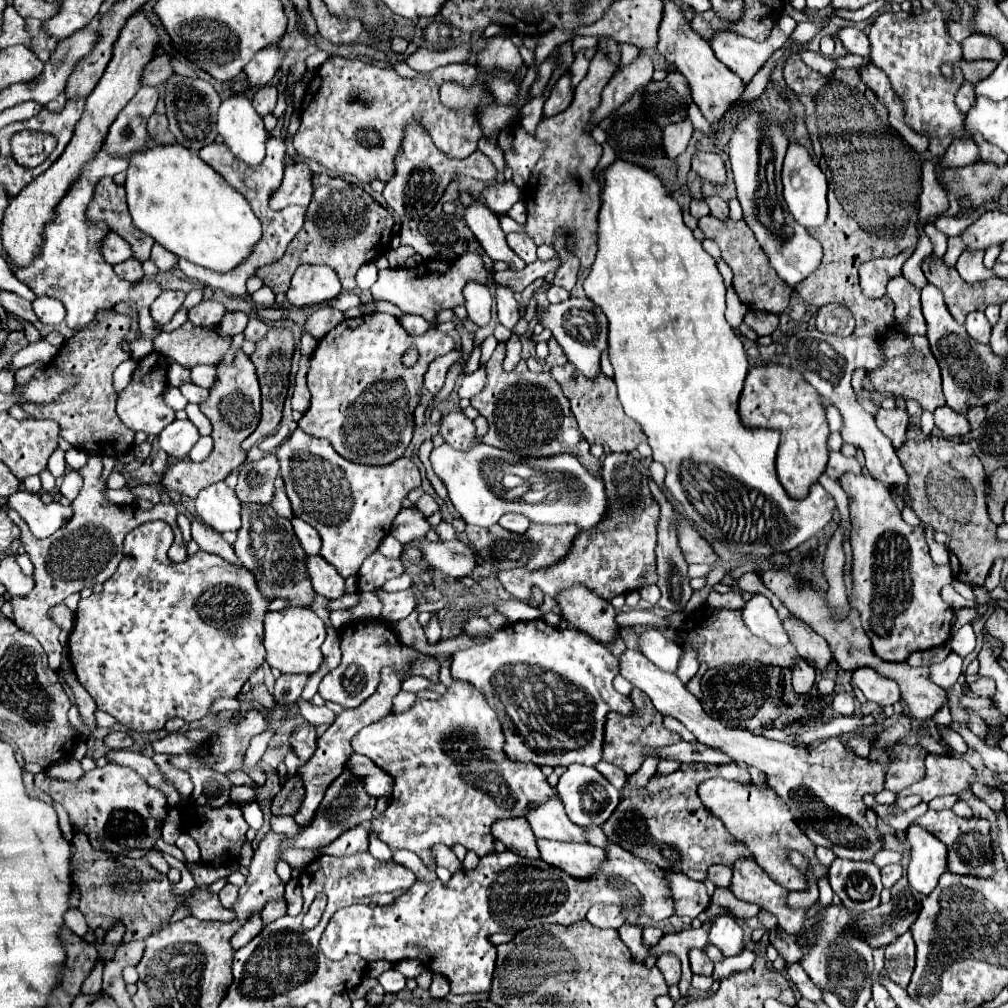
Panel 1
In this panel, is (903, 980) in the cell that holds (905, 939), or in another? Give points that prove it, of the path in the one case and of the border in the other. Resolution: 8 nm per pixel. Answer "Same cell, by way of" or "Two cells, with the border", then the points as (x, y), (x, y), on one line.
Same cell, by way of (901, 950)

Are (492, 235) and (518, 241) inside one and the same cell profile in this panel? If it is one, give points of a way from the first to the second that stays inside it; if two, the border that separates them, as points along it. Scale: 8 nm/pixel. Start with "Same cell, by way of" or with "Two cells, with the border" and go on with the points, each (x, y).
Two cells, with the border (505, 234), (508, 246), (510, 246), (510, 248), (522, 260), (524, 260), (524, 262), (526, 262), (527, 265)

